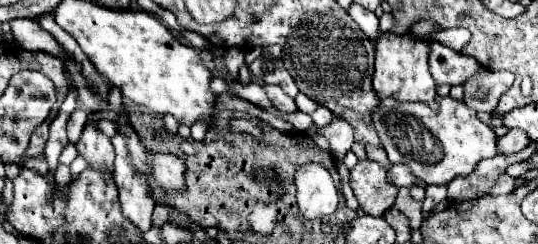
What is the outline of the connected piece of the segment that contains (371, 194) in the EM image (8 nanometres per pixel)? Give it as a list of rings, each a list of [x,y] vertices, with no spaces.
[[[361,159],[351,169],[351,189],[361,209],[375,217],[391,209],[397,197],[397,187],[387,183],[387,169],[373,159]]]

